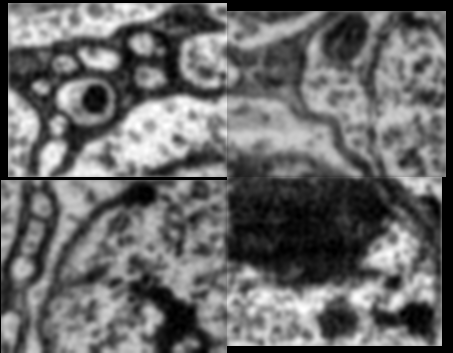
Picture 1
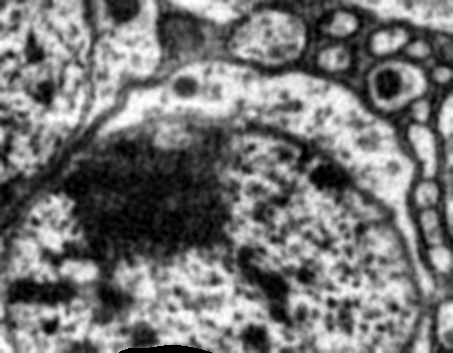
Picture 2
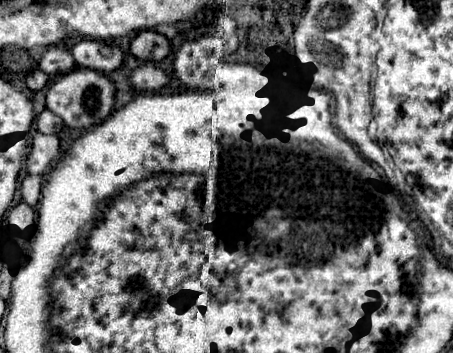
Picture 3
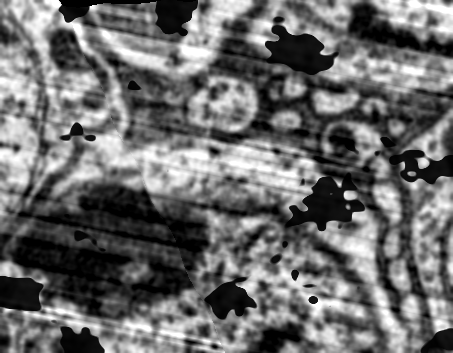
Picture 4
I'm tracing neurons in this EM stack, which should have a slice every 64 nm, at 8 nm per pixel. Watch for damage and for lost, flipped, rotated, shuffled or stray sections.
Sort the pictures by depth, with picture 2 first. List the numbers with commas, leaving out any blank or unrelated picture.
2, 1, 4, 3

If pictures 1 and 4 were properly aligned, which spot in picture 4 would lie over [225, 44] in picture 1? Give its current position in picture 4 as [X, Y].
[214, 86]

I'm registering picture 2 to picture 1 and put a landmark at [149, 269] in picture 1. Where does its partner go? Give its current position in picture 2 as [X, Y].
[311, 249]

